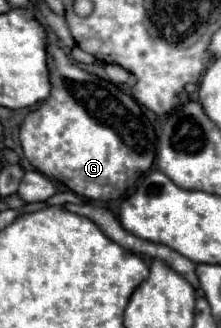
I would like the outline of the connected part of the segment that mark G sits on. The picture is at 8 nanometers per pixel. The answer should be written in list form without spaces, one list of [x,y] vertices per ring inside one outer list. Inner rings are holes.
[[[56,43],[48,45],[48,69],[52,93],[40,107],[26,115],[20,127],[20,143],[26,159],[46,177],[64,183],[74,193],[94,201],[114,201],[126,195],[134,187],[136,179],[150,171],[156,159],[156,135],[150,123],[146,123],[140,105],[120,91],[114,83],[104,81],[92,73],[76,67]]]

